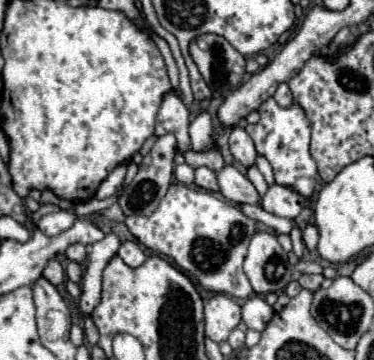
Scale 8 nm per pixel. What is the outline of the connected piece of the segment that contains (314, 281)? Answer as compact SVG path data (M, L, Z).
M308 273L300 275L300 279L298 279L298 283L302 285L302 289L308 289L308 291L312 291L312 293L320 289L322 281L324 281L324 275L308 275Z

